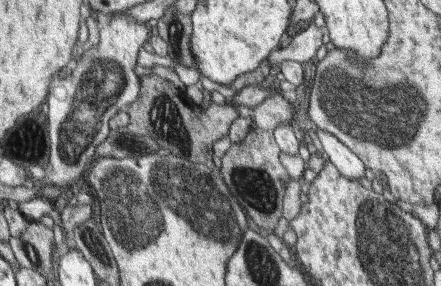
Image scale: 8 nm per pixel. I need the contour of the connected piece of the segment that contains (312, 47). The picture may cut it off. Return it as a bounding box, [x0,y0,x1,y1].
[268,22,327,64]

